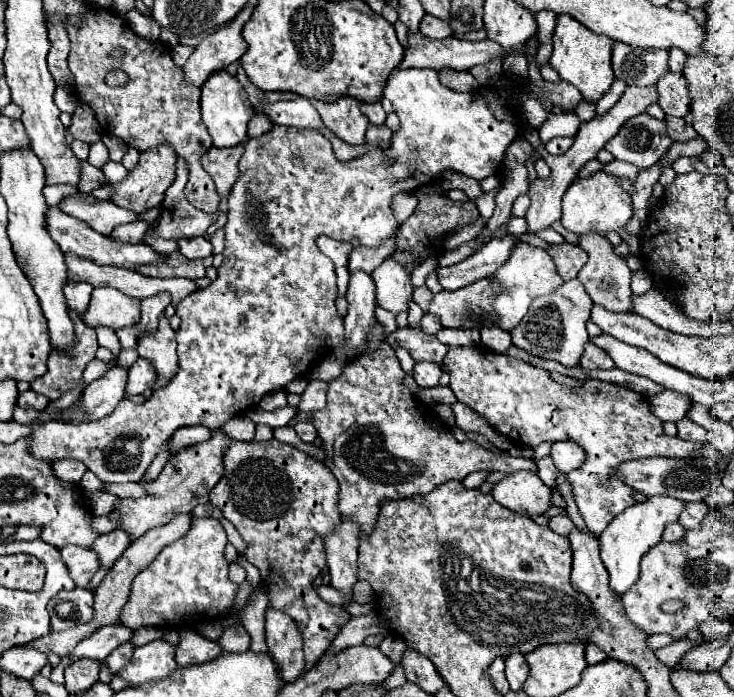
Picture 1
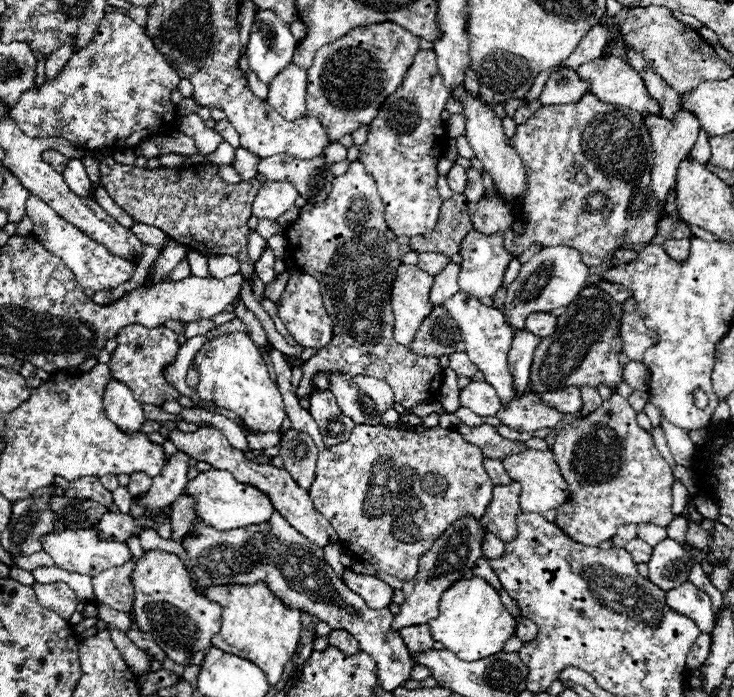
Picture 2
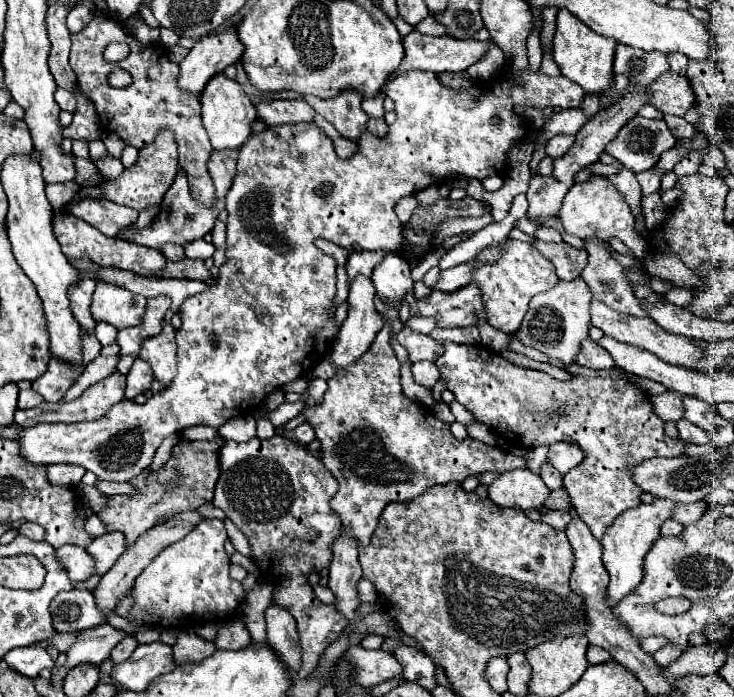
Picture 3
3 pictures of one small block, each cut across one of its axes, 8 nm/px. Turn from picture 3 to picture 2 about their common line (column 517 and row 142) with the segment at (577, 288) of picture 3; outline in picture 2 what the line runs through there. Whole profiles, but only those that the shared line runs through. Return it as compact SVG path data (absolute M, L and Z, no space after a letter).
M332 142L326 152L324 152L324 158L328 164L334 164L334 162L340 162L340 160L346 160L346 146L338 144L338 142Z

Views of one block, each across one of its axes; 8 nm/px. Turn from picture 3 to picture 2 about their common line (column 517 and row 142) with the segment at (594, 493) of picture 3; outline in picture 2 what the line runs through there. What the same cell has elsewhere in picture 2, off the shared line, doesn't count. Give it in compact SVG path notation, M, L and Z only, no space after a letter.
M418 50L414 56L412 66L404 74L402 86L394 92L394 100L388 100L388 106L378 112L378 116L368 124L368 140L358 146L360 156L358 162L364 164L366 172L376 180L378 192L384 202L384 218L388 228L396 236L422 236L434 230L442 206L442 198L438 196L436 188L436 162L444 154L442 144L446 136L446 126L444 120L440 118L440 112L444 110L446 100L450 98L448 88L444 86L444 80L440 76L438 64L436 64L436 54L432 50Z

